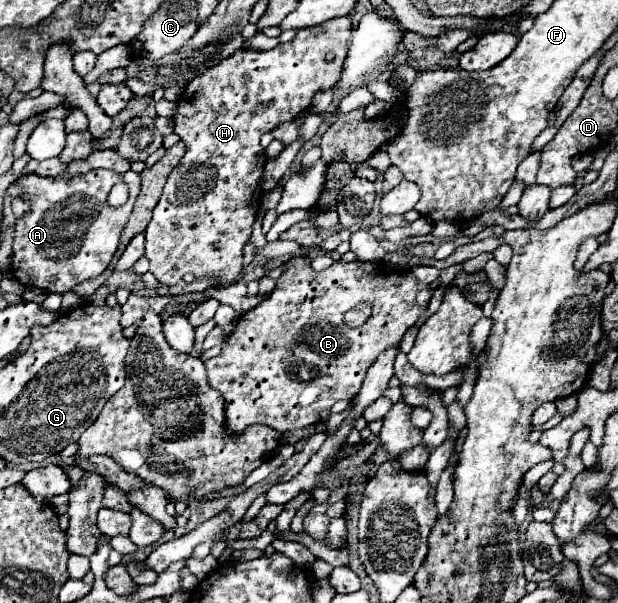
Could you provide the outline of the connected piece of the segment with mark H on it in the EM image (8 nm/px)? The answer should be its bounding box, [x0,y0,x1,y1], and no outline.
[145,17,355,287]

